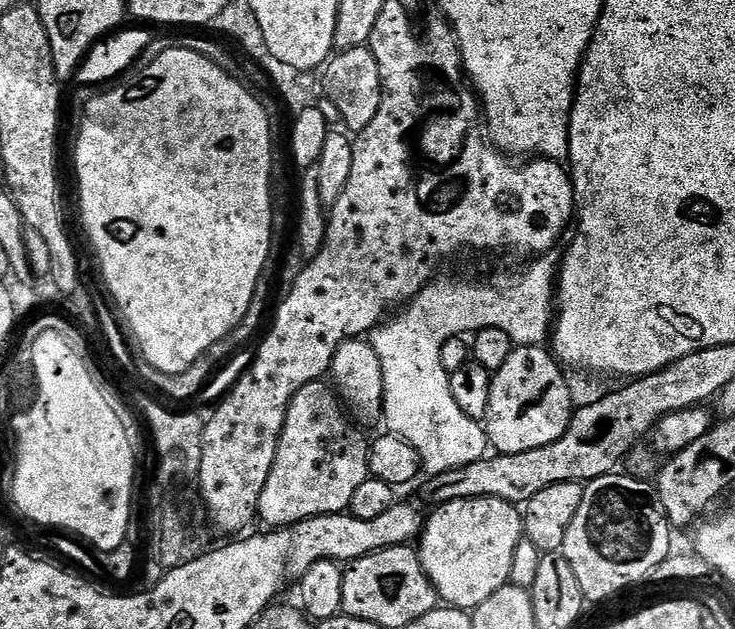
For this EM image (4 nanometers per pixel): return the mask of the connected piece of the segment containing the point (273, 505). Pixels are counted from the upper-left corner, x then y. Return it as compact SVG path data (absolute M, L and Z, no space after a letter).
M325 381L302 386L290 402L270 478L262 486L259 519L264 519L269 529L284 530L311 516L347 513L354 490L370 477L370 444L362 433Z

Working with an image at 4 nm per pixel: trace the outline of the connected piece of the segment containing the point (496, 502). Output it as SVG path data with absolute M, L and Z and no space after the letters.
M470 498L455 500L439 505L433 516L429 515L424 521L424 527L418 537L420 565L430 582L436 587L437 597L445 605L471 610L476 608L490 594L502 590L510 581L510 565L514 562L514 550L524 535L524 517L521 509L515 504L502 498Z

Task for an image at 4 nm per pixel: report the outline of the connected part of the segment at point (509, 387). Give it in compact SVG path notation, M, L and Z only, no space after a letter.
M513 347L506 366L495 372L490 386L486 431L489 445L497 453L522 454L526 450L538 450L538 446L550 446L550 442L562 438L574 411L572 392L563 374L547 347Z

